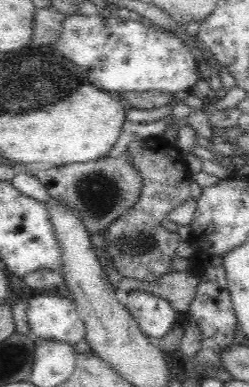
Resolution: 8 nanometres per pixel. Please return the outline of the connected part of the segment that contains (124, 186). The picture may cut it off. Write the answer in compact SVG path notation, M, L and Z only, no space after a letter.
M126 152L117 158L104 157L84 163L47 167L44 164L31 164L28 166L28 173L44 185L50 198L74 210L89 233L101 236L118 217L130 214L142 189L142 177L130 164L130 156Z

